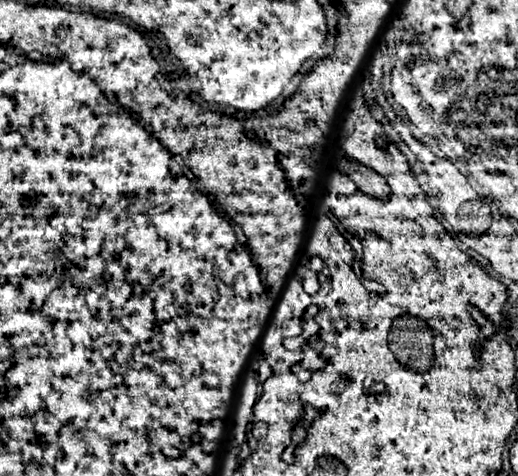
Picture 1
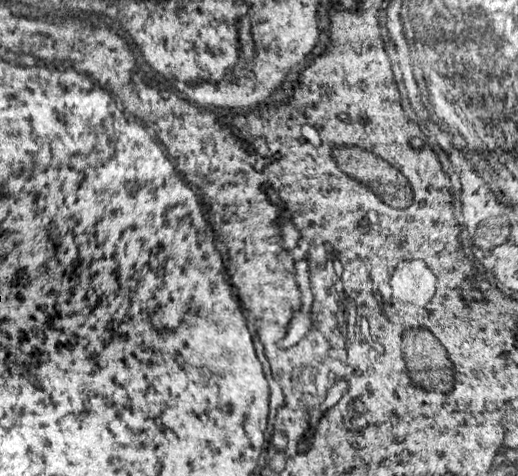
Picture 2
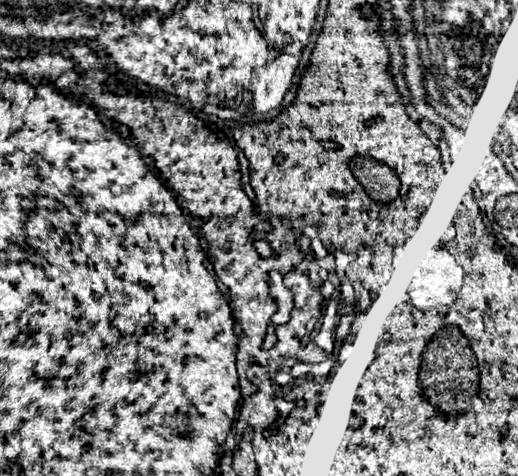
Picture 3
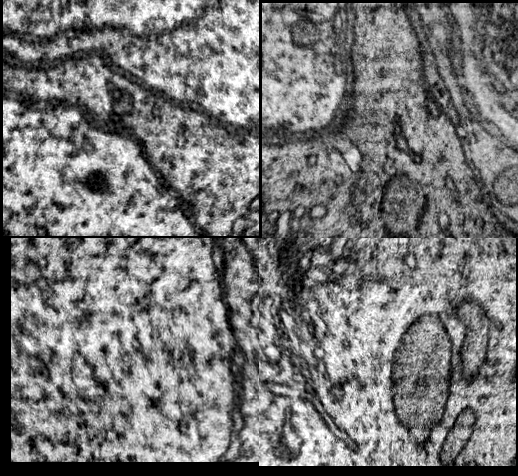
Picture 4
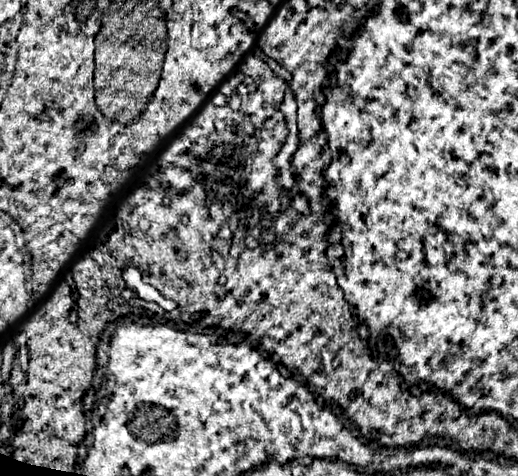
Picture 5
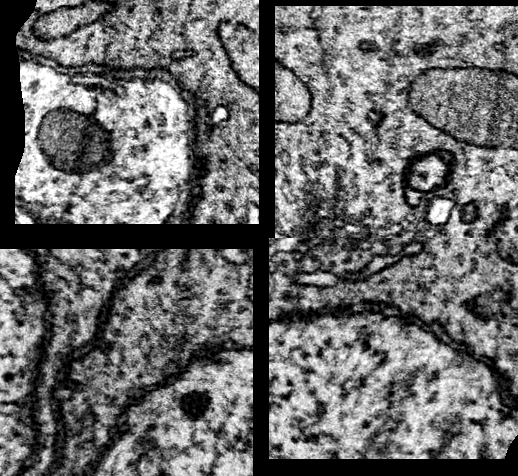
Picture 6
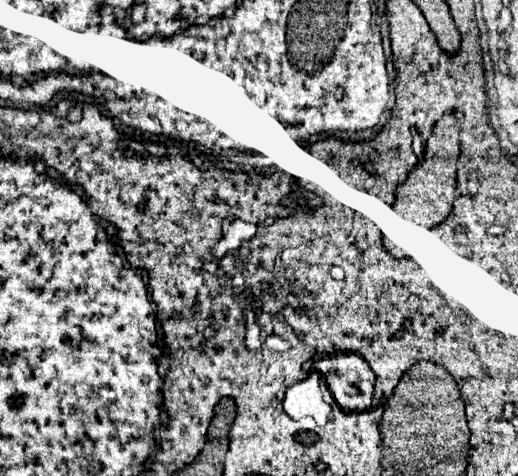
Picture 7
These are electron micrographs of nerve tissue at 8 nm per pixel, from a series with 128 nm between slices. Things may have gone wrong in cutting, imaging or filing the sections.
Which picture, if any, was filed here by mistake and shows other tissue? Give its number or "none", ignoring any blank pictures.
none

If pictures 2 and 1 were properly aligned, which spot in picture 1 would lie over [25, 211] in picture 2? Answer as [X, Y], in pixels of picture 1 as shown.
[20, 206]

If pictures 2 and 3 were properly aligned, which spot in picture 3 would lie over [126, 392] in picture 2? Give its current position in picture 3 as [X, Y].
[109, 377]

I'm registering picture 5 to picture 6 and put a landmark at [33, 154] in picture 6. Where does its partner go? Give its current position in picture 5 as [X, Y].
[167, 452]

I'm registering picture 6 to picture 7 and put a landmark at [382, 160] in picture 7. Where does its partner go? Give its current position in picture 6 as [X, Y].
[223, 89]

